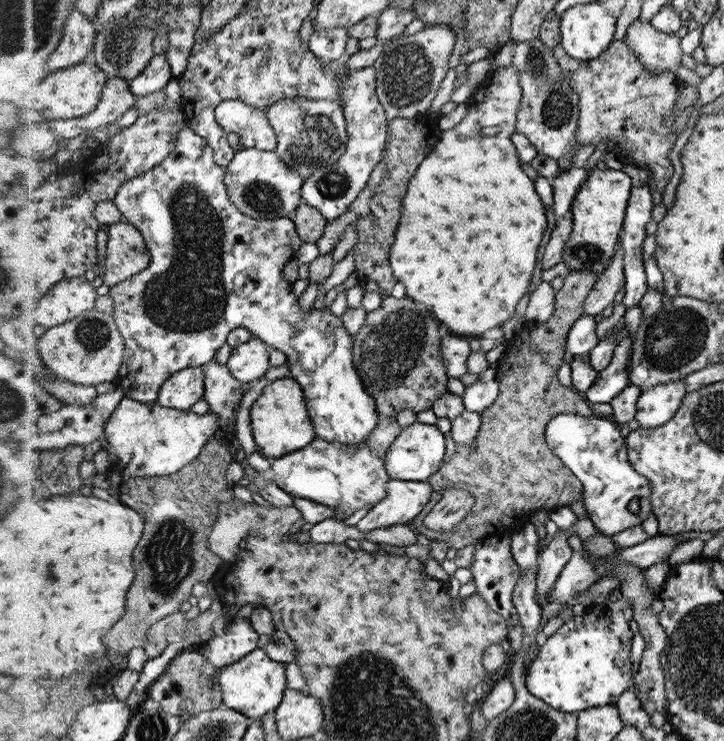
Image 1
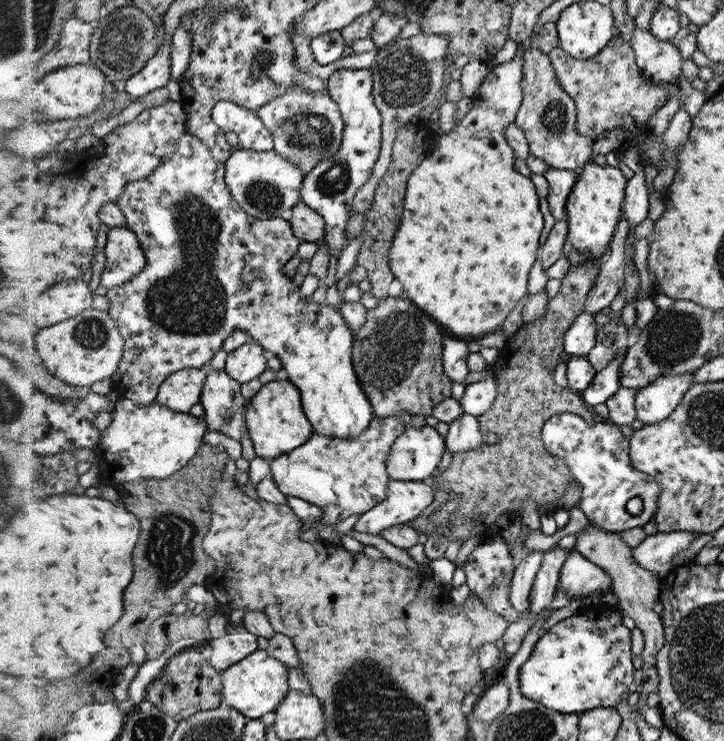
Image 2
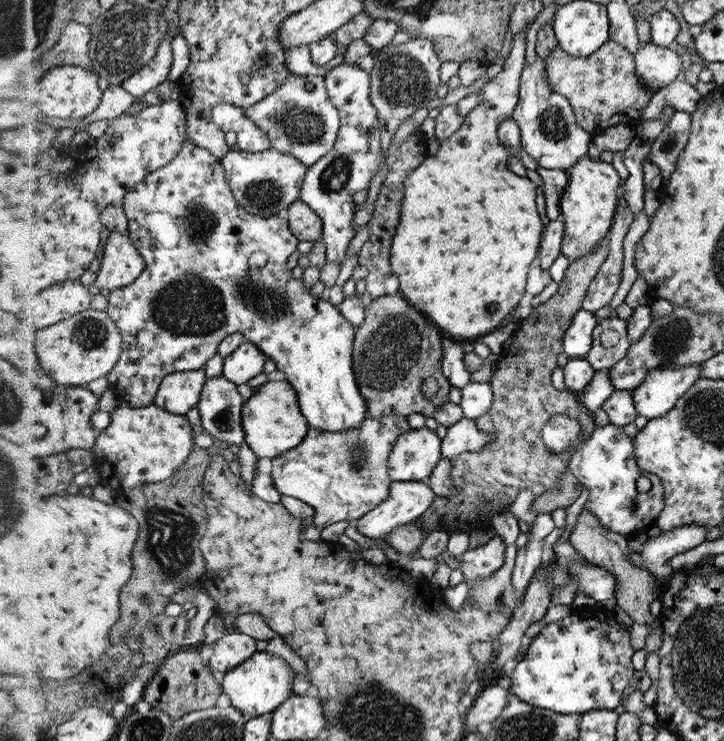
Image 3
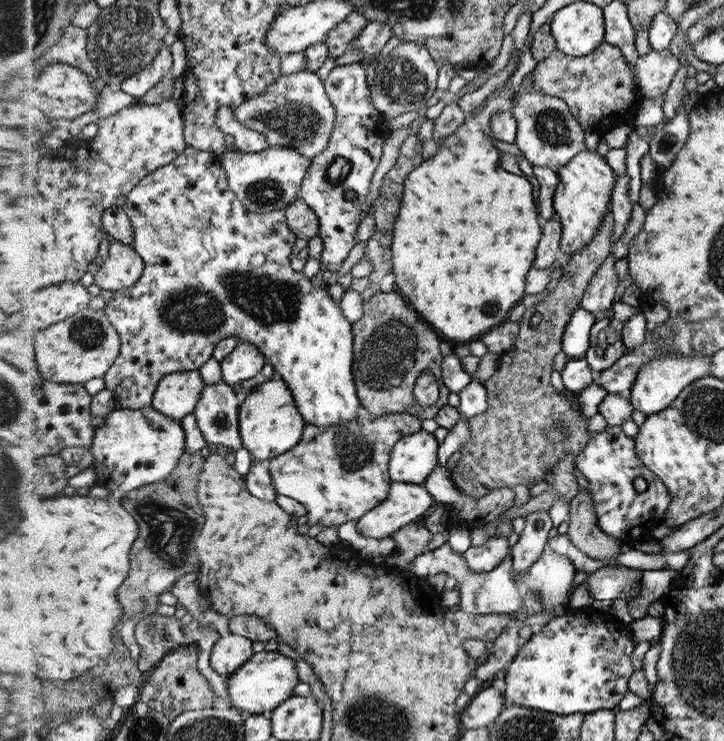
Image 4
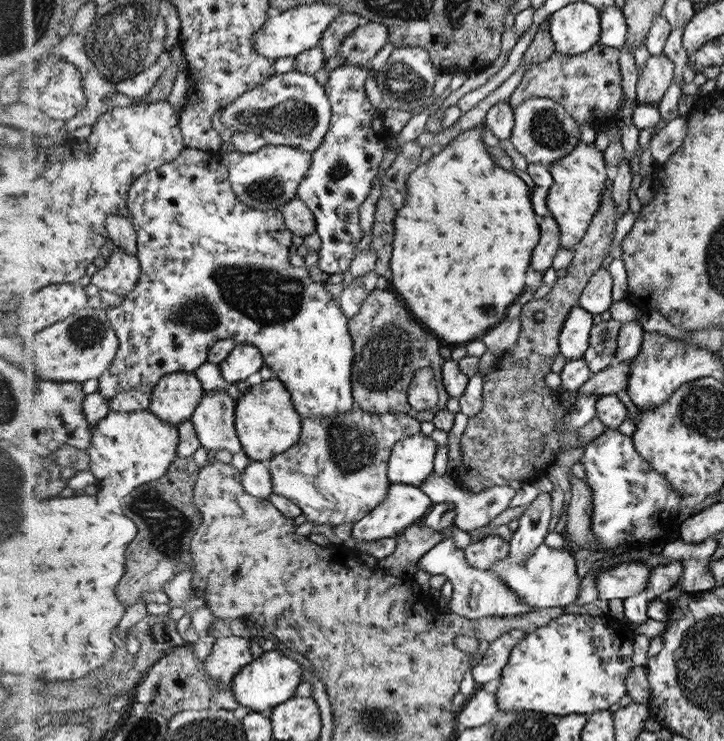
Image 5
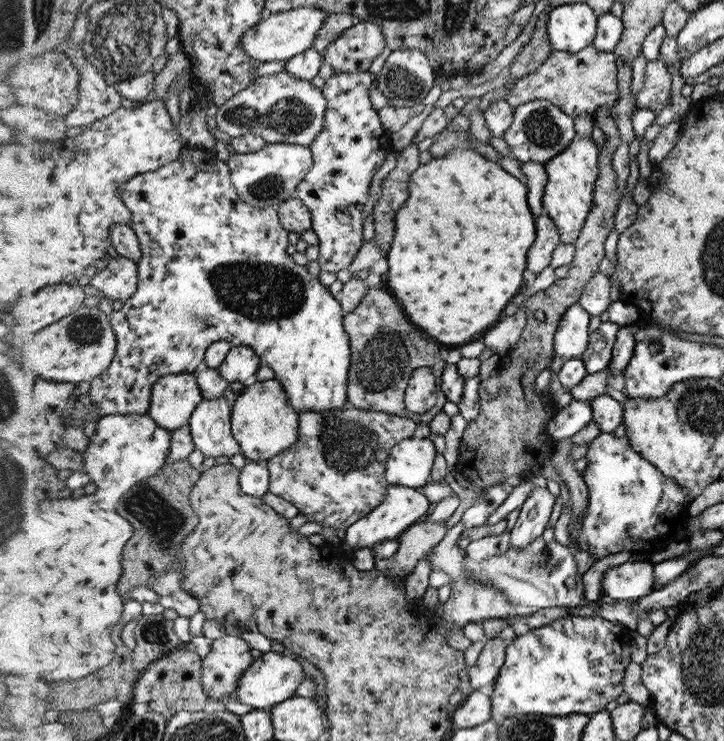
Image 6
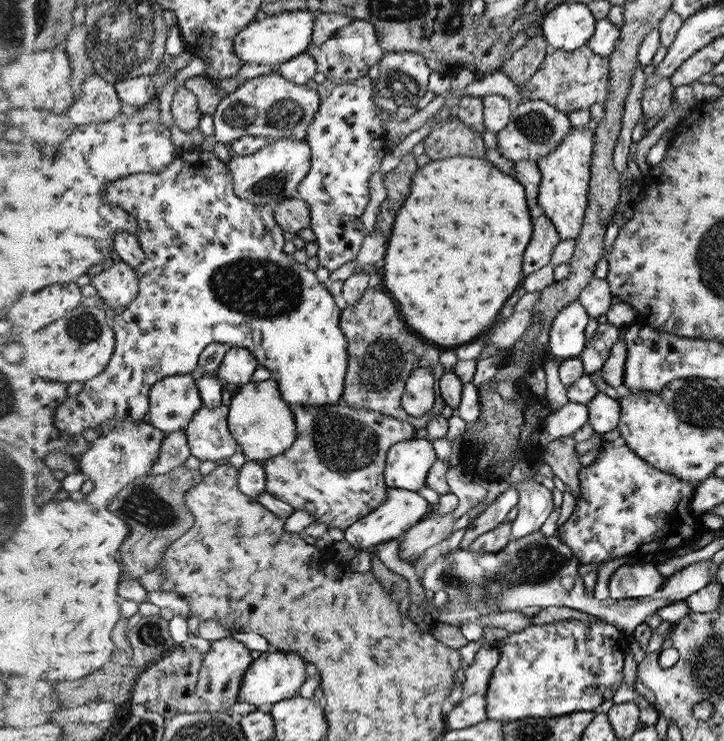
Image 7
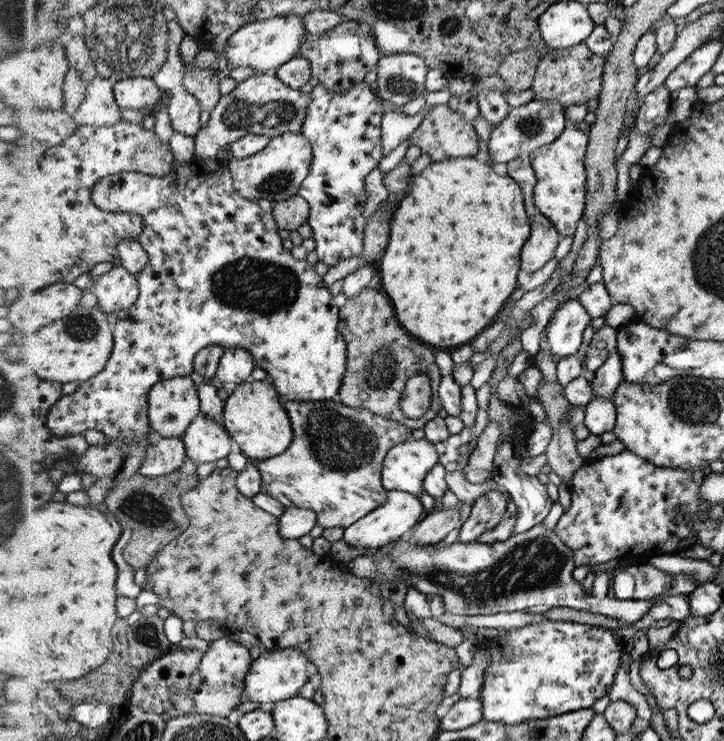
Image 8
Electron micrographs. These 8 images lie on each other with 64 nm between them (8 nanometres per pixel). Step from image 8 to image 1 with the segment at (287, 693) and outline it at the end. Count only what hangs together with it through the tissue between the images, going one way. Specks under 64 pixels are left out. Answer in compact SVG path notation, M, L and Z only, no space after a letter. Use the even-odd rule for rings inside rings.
M259 648L240 662L224 667L219 679L225 704L253 719L264 718L278 708L287 690L285 666L281 662L276 662L267 649Z

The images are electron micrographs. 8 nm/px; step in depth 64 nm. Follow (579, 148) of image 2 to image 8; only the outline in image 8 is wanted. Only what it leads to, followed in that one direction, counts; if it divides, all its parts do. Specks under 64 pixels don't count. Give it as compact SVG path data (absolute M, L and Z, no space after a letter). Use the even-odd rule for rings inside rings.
M532 100L524 106L510 108L507 117L499 125L496 125L490 134L488 142L488 163L502 164L510 162L520 155L532 154L544 145L554 142L567 126L564 117L564 107L554 101Z

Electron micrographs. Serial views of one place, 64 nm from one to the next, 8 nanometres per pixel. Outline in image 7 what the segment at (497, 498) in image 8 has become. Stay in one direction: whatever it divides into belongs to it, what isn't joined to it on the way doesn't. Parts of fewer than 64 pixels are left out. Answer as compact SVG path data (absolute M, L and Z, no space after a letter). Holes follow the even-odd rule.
M511 488L505 496L496 498L490 506L487 505L488 502L482 502L480 504L484 508L482 514L478 514L475 519L472 517L469 524L465 526L459 547L468 549L476 537L480 537L486 531L492 530L503 523L507 515L517 507L518 500L520 500L520 497L518 497L516 489Z

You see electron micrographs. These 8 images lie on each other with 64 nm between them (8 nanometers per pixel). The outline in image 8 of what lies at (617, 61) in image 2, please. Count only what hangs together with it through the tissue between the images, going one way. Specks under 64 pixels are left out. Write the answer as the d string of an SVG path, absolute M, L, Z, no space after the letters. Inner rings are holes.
M587 44L551 49L540 59L530 89L534 100L554 101L564 107L564 110L572 105L586 105L590 100L600 98L605 68L606 57L594 54Z

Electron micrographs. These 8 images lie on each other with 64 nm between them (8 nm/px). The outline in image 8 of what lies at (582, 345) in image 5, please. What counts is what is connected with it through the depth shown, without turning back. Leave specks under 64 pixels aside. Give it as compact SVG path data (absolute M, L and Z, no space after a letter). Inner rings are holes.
M577 299L560 303L547 329L551 354L559 357L576 355L578 348L582 346L582 334L591 319L588 311Z

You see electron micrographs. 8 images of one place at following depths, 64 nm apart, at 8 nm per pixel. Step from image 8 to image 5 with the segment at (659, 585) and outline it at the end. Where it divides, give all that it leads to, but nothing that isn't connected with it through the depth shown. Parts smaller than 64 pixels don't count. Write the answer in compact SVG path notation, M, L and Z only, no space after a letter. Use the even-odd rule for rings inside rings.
M622 563L602 570L596 577L598 598L625 599L646 589L651 566L646 563Z

